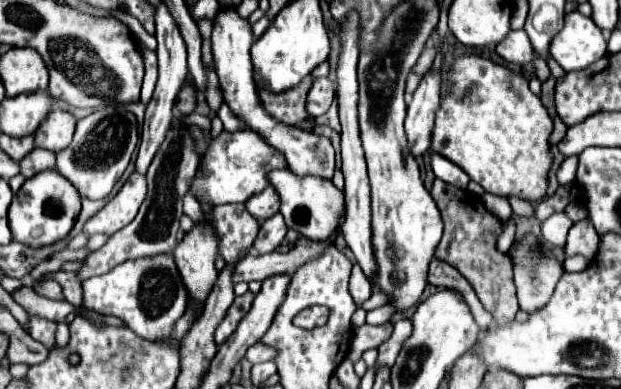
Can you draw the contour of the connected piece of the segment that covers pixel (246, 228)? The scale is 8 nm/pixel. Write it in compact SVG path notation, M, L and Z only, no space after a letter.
M244 204L216 206L210 212L210 224L218 236L218 254L226 264L246 258L260 230L260 224L246 214Z

